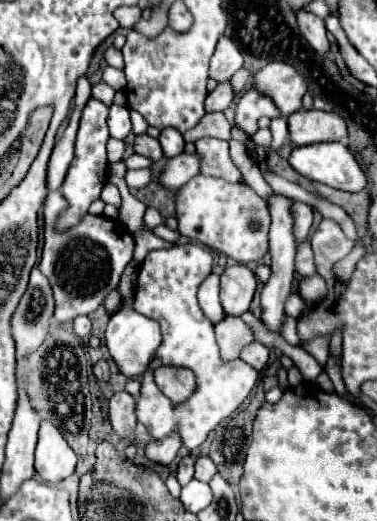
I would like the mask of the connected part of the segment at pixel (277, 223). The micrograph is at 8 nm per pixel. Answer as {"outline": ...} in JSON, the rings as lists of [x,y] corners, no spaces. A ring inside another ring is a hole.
{"outline":[[[273,193],[269,197],[269,211],[271,211],[271,231],[269,231],[269,247],[271,247],[271,277],[265,283],[263,291],[261,291],[261,321],[263,325],[273,331],[273,333],[281,333],[281,327],[285,323],[285,299],[291,293],[291,285],[293,285],[293,261],[295,261],[295,237],[293,237],[293,217],[291,217],[291,207],[293,207],[293,199]]]}

